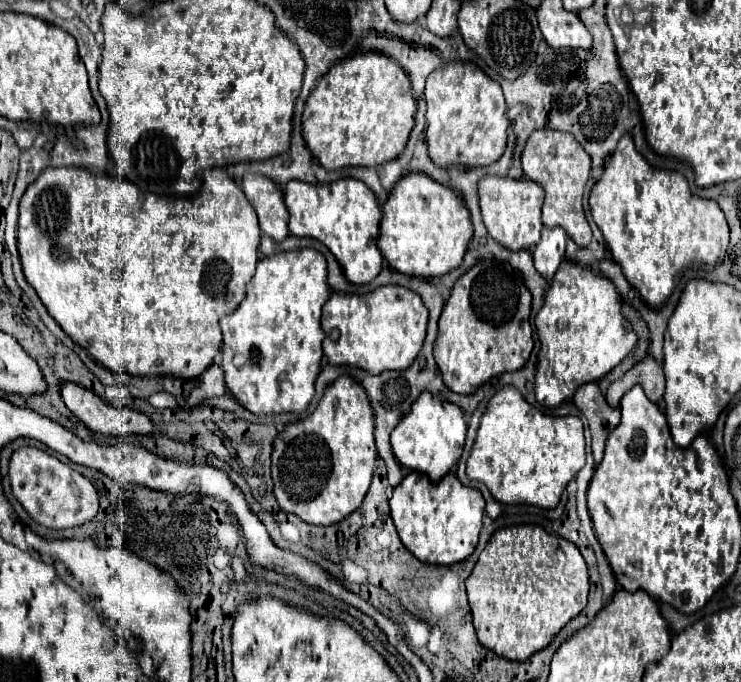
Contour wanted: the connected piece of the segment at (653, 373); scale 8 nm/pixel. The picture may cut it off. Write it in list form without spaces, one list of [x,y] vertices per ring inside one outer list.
[[[647,355],[643,361],[639,361],[633,369],[629,369],[621,379],[613,381],[609,391],[607,391],[607,403],[611,407],[619,407],[621,397],[633,387],[633,385],[643,385],[647,397],[657,403],[663,399],[665,393],[665,377],[663,377],[663,365],[657,363],[651,355]]]

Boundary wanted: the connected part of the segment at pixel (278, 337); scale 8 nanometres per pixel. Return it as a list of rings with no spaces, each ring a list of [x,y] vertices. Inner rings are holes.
[[[293,249],[293,251],[285,251],[285,253],[277,253],[277,255],[271,255],[271,257],[263,257],[259,263],[257,263],[257,271],[249,283],[249,289],[247,289],[247,295],[245,299],[241,301],[241,305],[231,313],[231,315],[225,315],[219,325],[221,325],[221,333],[223,333],[223,347],[221,347],[221,353],[223,353],[223,371],[225,371],[225,383],[227,383],[227,389],[233,393],[233,397],[245,407],[249,409],[251,413],[287,413],[287,411],[305,411],[313,399],[313,393],[315,393],[315,379],[321,371],[321,359],[323,359],[323,349],[321,349],[321,343],[325,339],[325,331],[321,327],[321,307],[325,305],[325,301],[329,299],[331,295],[331,289],[327,285],[327,261],[325,257],[315,251],[315,249]]]

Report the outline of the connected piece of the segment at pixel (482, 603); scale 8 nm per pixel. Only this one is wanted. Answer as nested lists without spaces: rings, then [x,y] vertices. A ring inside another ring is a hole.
[[[515,525],[499,529],[491,535],[475,563],[475,569],[467,577],[465,587],[479,641],[499,657],[525,661],[539,649],[547,647],[551,639],[561,631],[561,627],[579,615],[579,611],[583,611],[587,603],[589,575],[587,563],[583,561],[581,551],[577,551],[577,545],[561,539],[559,535],[547,533],[539,525]]]

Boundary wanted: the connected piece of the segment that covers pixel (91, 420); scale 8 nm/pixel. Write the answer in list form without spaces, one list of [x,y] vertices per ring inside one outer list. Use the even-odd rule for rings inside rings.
[[[63,381],[59,383],[59,389],[61,389],[61,397],[67,405],[67,409],[81,421],[85,423],[91,431],[95,433],[103,433],[103,435],[119,435],[119,437],[127,437],[131,433],[139,433],[139,435],[147,435],[153,431],[153,425],[149,421],[147,415],[143,413],[137,413],[137,411],[131,411],[131,409],[125,409],[125,407],[117,407],[117,405],[111,405],[111,403],[105,403],[101,397],[97,397],[93,391],[77,385],[77,383],[71,383],[71,381]]]

